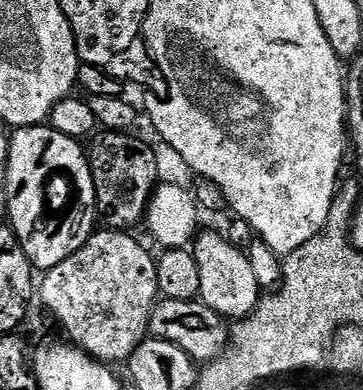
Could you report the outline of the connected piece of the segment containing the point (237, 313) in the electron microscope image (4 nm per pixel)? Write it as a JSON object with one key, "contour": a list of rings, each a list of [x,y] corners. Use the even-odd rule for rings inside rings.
{"contour":[[[203,234],[194,242],[198,277],[202,279],[199,301],[225,320],[244,318],[252,313],[262,297],[262,289],[254,278],[248,255],[243,249],[231,246],[220,234]]]}

